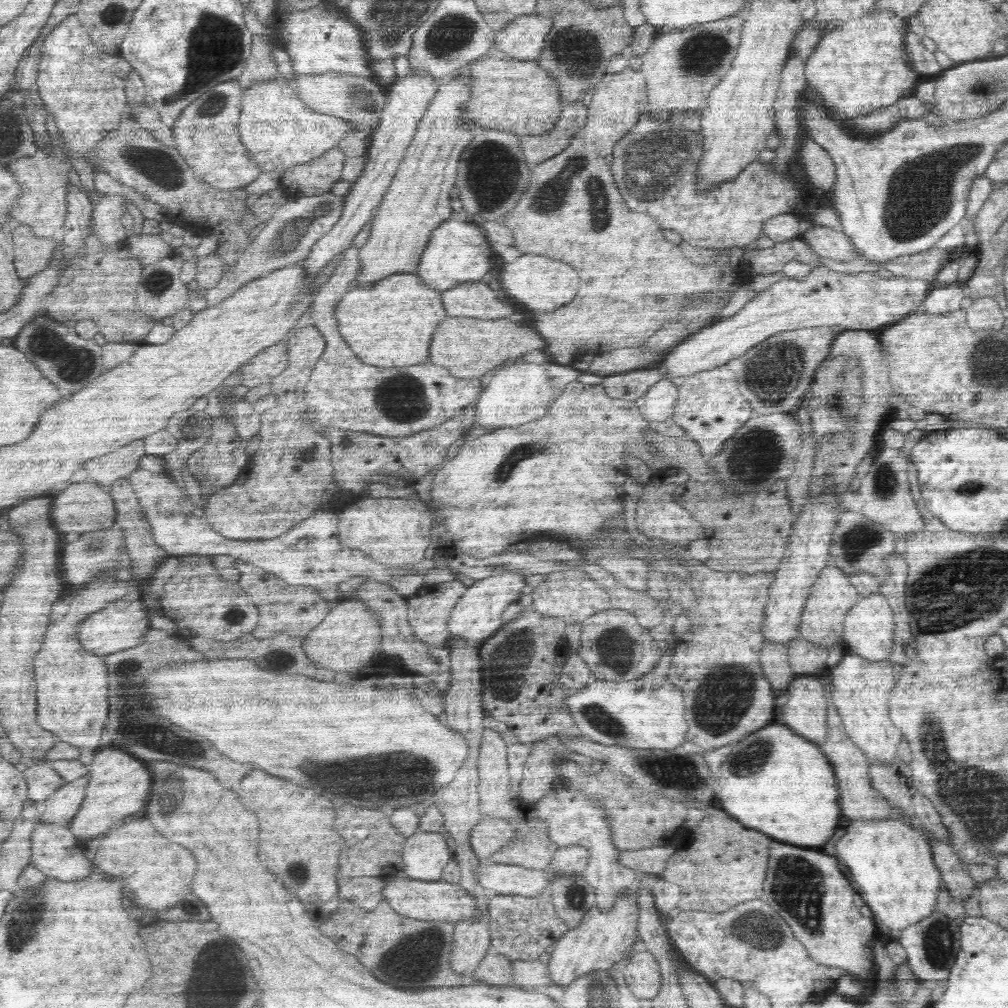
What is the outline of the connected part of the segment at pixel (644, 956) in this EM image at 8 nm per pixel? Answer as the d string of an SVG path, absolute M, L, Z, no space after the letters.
M640 947L634 952L623 973L636 998L654 998L659 993L662 986L660 965L646 948Z

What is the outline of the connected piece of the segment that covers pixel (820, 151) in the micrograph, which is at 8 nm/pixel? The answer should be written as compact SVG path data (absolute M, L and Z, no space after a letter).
M810 136L799 144L801 162L813 186L830 190L837 179L836 165L828 151L822 148Z

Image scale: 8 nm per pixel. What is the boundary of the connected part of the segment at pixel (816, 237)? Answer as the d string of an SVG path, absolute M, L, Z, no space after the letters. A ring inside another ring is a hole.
M816 225L801 234L800 238L812 247L818 257L832 258L840 262L860 258L854 243L842 229Z

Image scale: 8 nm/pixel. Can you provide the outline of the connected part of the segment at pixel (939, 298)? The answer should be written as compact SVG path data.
M956 282L945 286L933 285L928 296L921 302L920 312L946 314L958 310L965 296L962 284Z

